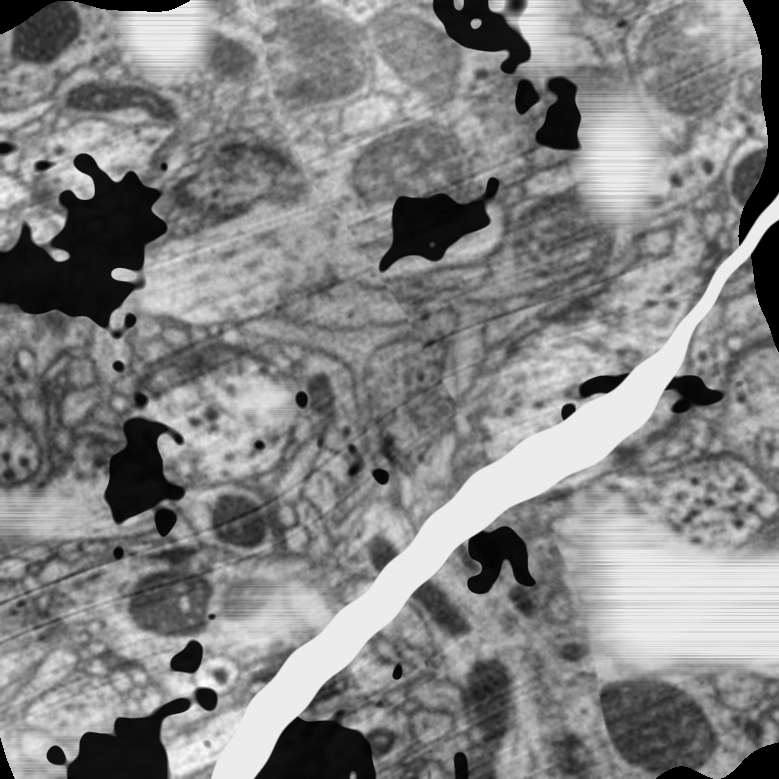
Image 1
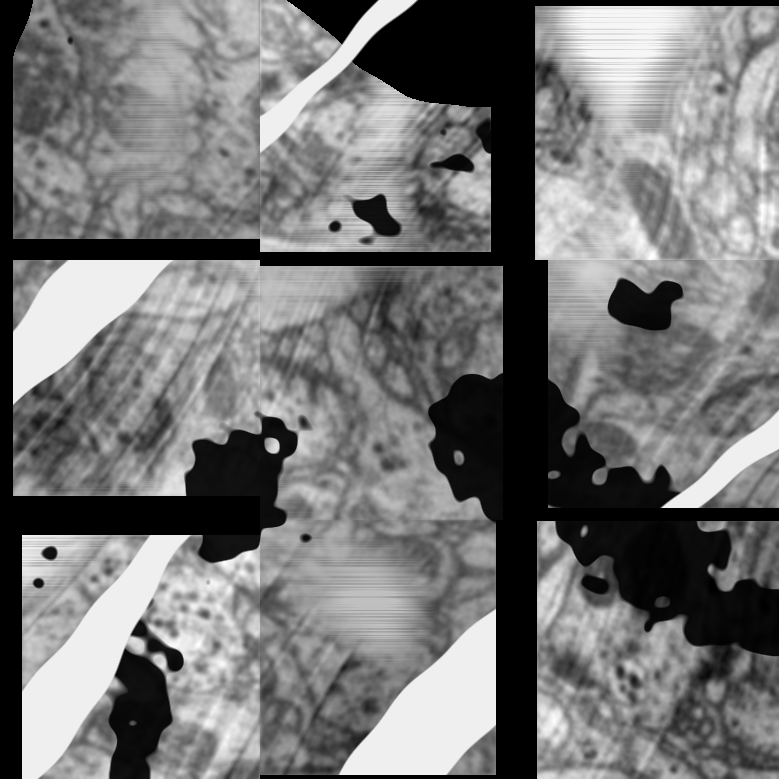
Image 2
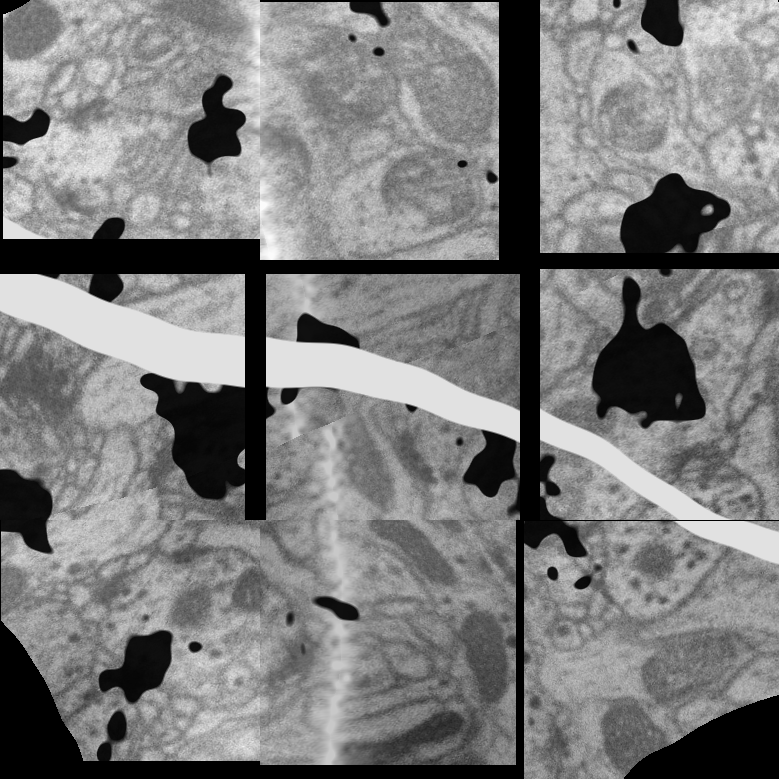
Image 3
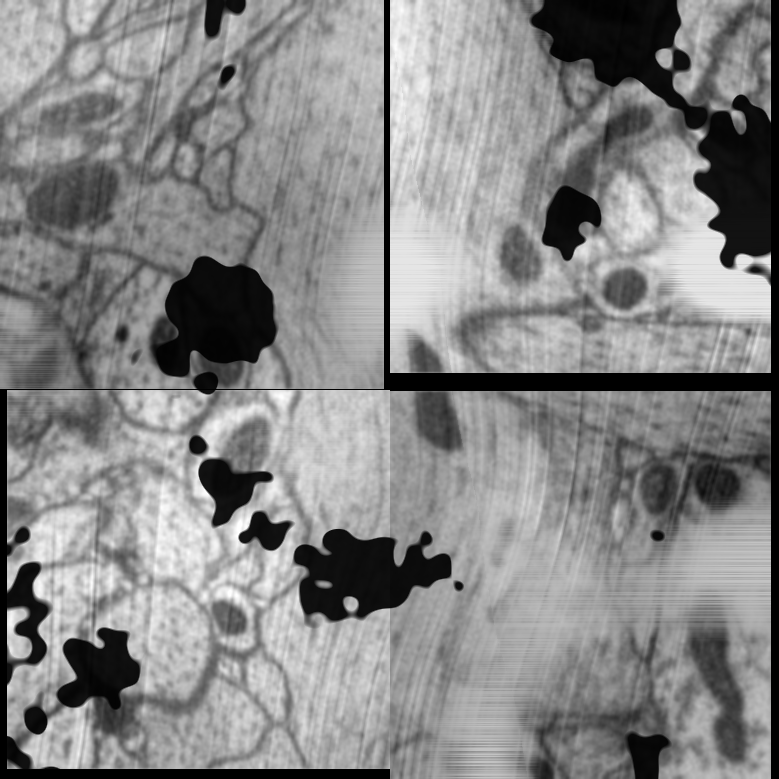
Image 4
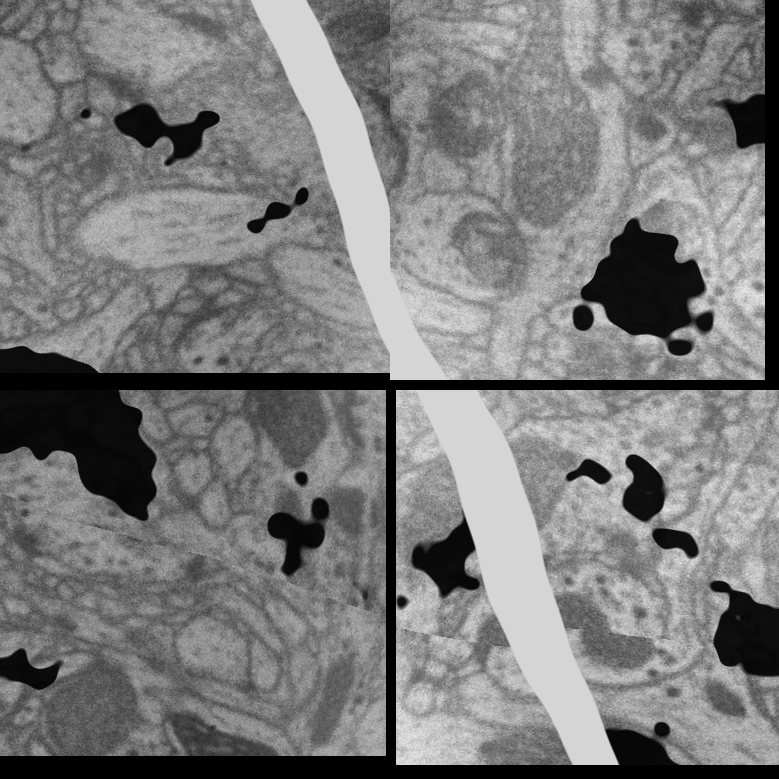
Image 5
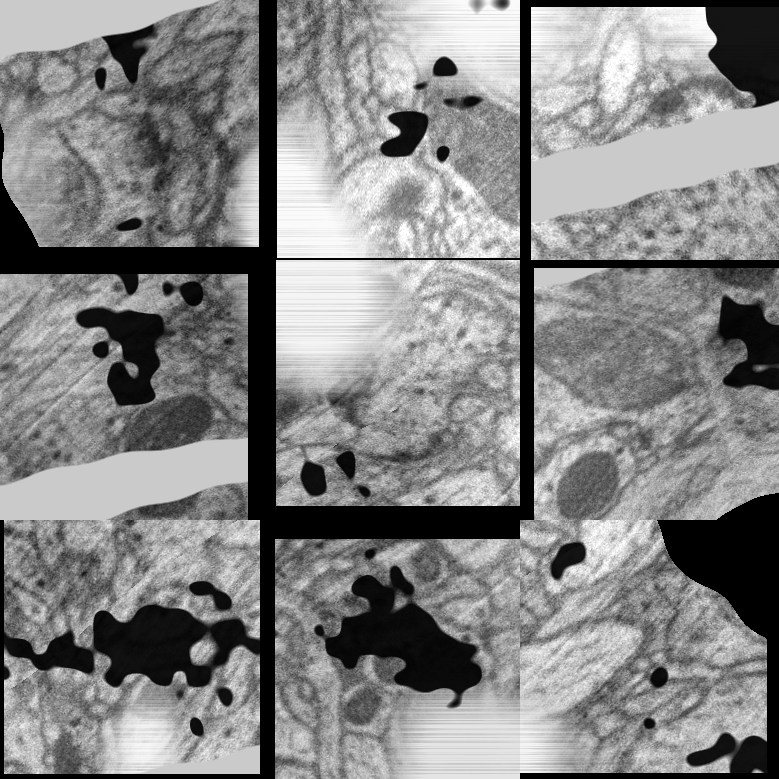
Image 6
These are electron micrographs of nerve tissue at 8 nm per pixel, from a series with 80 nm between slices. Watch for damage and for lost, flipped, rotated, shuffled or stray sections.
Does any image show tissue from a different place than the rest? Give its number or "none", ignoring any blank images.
4

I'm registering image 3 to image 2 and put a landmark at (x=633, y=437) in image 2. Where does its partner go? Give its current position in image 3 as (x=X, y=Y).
(x=381, y=174)

